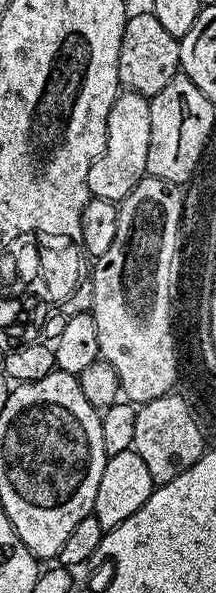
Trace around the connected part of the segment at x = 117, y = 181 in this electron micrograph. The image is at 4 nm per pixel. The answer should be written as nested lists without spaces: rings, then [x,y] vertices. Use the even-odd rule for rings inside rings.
[[[122,91],[110,107],[106,123],[106,147],[104,154],[92,162],[88,176],[89,194],[98,199],[124,200],[130,191],[146,176],[146,151],[150,151],[150,101],[141,93]]]

